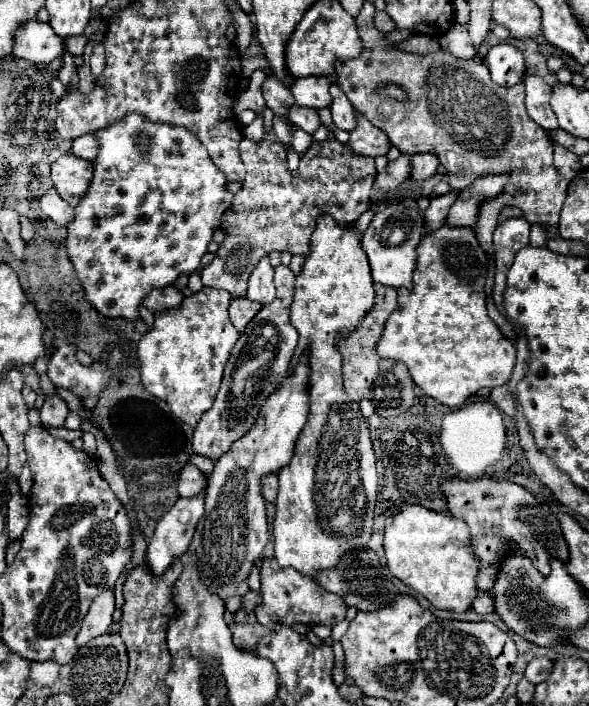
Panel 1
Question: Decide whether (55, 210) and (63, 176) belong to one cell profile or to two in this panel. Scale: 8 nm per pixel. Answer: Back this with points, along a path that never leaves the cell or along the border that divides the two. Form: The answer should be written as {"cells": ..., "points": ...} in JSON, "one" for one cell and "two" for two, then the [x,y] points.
{"cells":"two","points":[[53,187],[70,206],[74,207]]}

